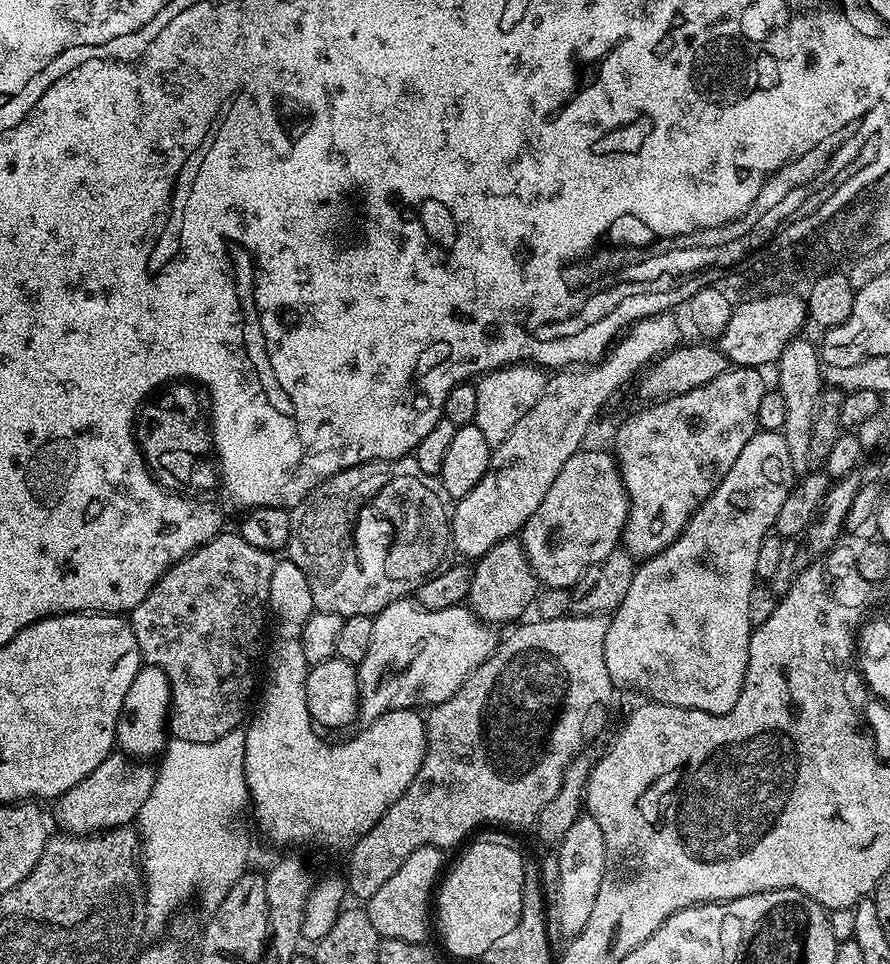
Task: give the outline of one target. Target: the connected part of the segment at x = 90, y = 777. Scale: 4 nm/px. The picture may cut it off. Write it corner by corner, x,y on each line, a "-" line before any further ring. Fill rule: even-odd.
119,750
113,751
93,772
86,774
78,786
56,797
56,824
60,827
57,829
69,836
94,836
97,832
131,825
140,815
142,802
146,802
150,790
154,790
157,769
148,764
151,763
141,762

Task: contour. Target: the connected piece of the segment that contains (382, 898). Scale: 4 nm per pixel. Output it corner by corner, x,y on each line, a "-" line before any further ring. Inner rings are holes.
418,846
402,866
366,902
366,911
374,930
382,938
402,938
404,942
423,944
429,938
430,905
434,900
434,889
445,871
445,853
434,846

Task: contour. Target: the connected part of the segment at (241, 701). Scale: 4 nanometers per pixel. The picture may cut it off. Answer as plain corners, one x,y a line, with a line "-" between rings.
221,531
219,536
168,568
150,594
130,613
141,661
161,668
168,679
166,688
172,694
168,717
171,735
186,742
218,742
218,738
237,731
249,715
248,703
258,692
256,671
262,668
260,639
264,636
264,619
270,616
270,577
277,557
258,550
258,546
250,546
235,531
228,531

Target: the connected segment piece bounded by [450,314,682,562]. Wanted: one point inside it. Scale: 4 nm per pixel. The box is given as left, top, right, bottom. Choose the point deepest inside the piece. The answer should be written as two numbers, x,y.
521,469

